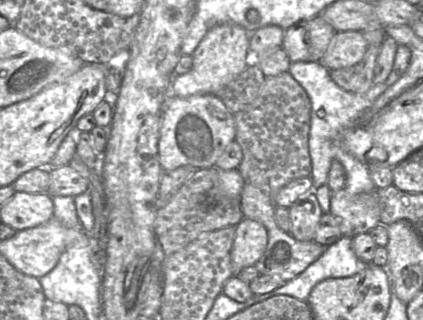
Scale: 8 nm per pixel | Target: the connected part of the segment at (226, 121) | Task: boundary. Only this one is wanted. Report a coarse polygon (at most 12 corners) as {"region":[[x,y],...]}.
{"region":[[214,94],[167,96],[163,170],[215,167],[235,140]]}

